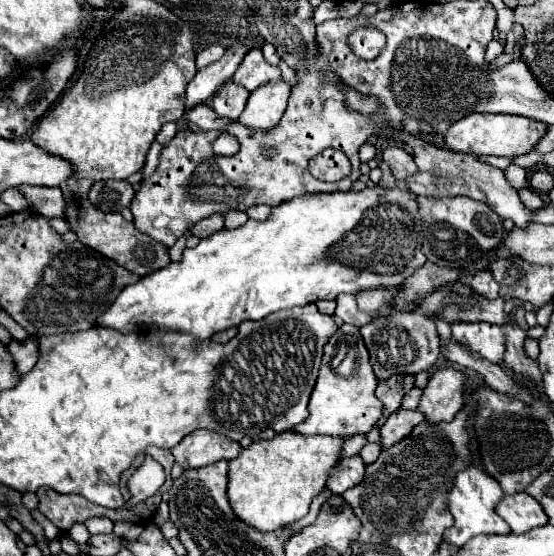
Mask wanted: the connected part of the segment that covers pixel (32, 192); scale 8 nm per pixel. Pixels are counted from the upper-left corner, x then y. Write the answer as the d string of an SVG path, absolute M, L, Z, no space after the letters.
M21 186L19 192L27 198L31 210L47 218L65 218L65 198L61 188L39 188L39 186Z

